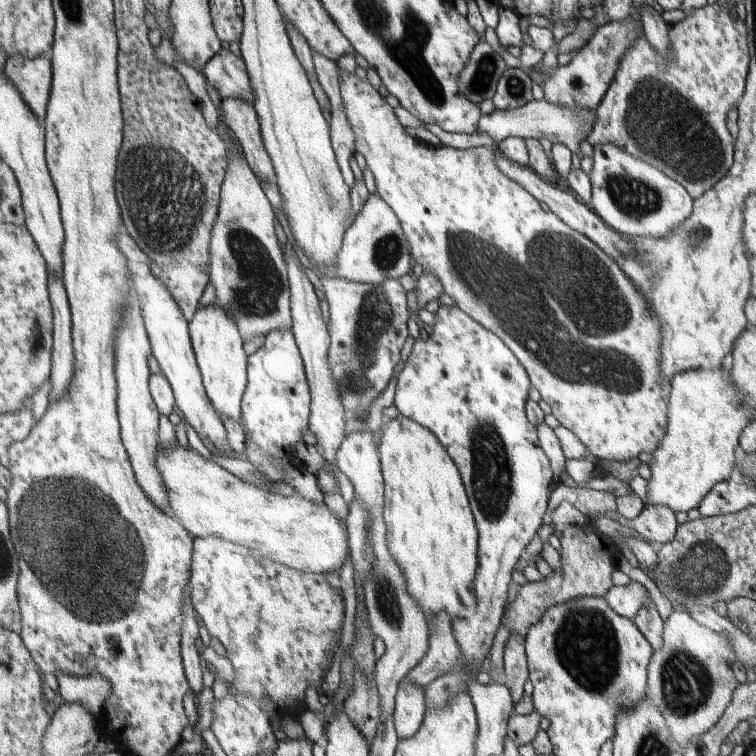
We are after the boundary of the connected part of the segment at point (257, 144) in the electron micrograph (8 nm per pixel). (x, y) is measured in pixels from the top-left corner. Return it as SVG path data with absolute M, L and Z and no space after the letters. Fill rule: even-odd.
M222 99L219 112L225 124L230 128L239 146L244 149L244 156L252 172L260 182L274 183L274 169L263 145L259 120L252 103L242 99Z

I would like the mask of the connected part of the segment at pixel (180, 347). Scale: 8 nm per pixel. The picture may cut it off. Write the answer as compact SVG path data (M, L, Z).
M154 274L146 276L134 276L131 283L136 288L139 305L143 313L143 321L147 327L147 335L150 337L153 357L159 362L159 367L163 375L168 379L175 403L184 414L185 423L190 424L199 434L201 440L208 440L214 446L211 448L212 457L234 457L236 452L226 442L226 430L224 424L220 422L218 414L214 412L212 403L207 392L204 392L200 372L198 372L198 360L195 356L193 344L191 343L190 322L180 312L178 304L174 301L170 292L166 289L160 278Z

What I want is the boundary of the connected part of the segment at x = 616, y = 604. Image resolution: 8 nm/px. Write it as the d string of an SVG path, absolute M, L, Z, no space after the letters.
M636 581L623 587L613 586L604 597L610 608L620 616L633 619L649 598L646 588Z

